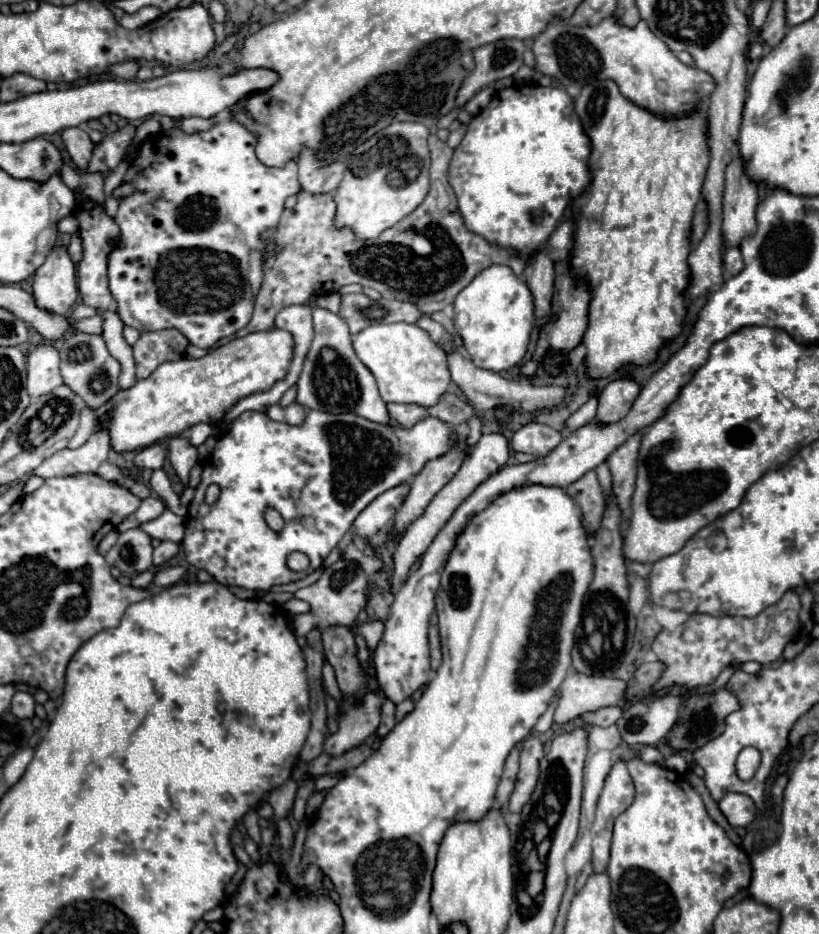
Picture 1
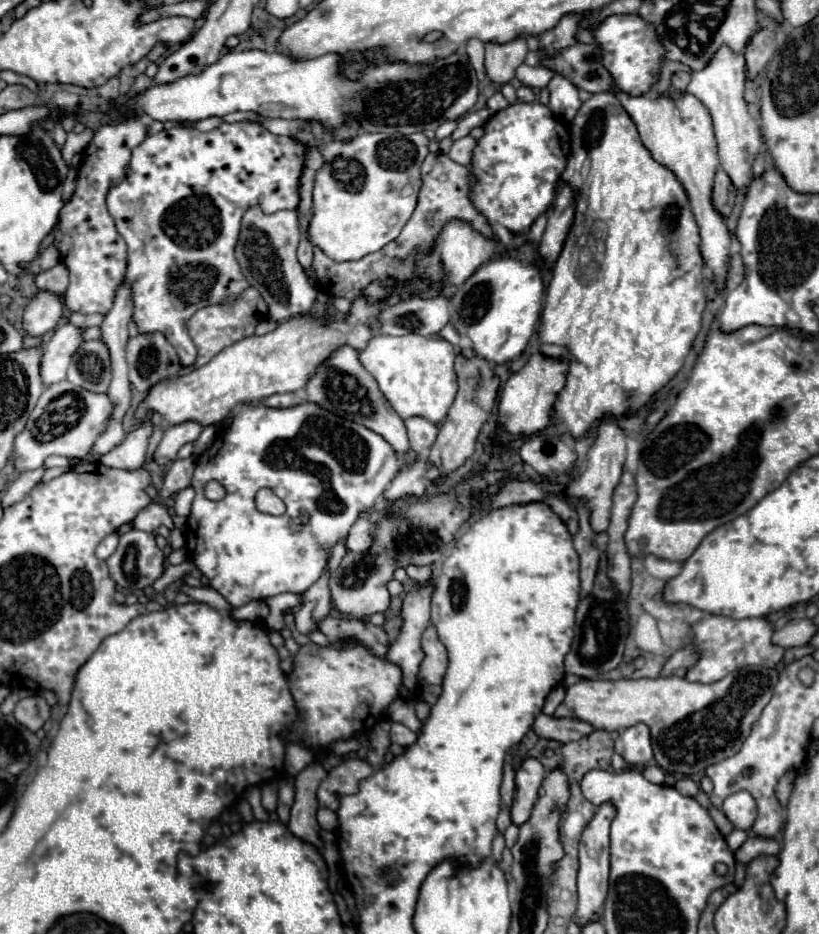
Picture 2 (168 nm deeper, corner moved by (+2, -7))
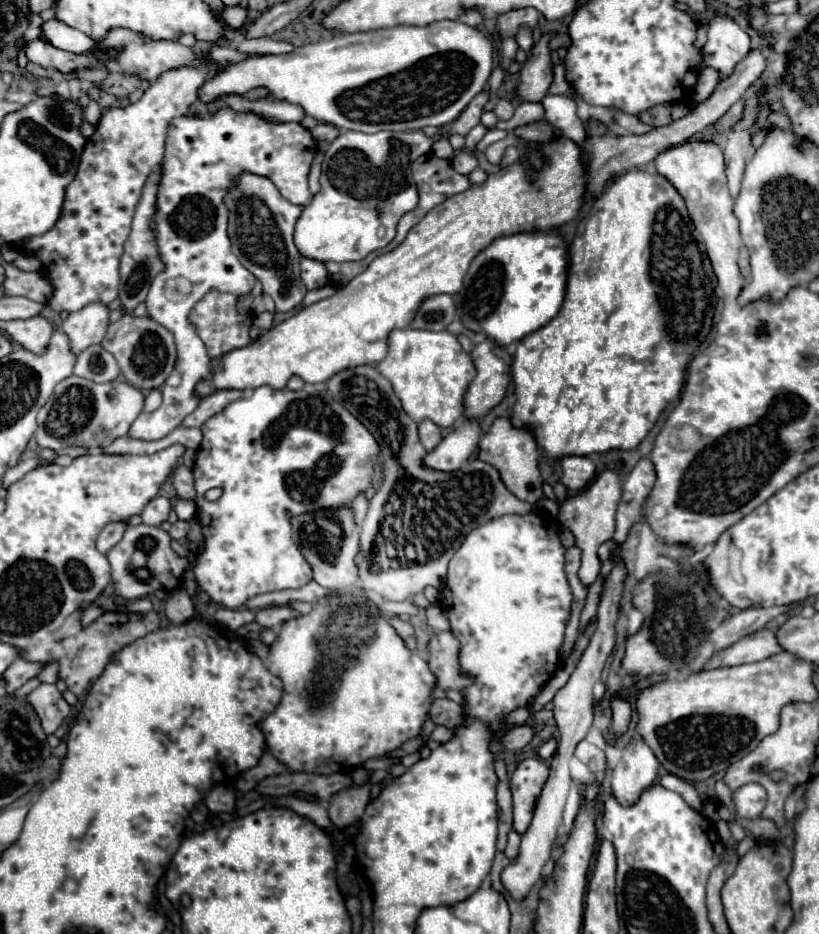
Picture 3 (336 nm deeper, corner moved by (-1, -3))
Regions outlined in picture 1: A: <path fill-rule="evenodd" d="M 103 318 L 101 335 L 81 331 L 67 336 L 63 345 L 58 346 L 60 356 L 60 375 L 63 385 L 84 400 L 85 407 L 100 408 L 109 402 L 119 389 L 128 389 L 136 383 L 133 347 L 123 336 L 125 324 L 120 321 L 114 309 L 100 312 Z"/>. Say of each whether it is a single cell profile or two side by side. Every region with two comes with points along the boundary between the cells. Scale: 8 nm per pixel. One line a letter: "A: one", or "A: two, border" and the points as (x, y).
A: two, border (101, 335), (107, 350), (119, 363), (119, 388)

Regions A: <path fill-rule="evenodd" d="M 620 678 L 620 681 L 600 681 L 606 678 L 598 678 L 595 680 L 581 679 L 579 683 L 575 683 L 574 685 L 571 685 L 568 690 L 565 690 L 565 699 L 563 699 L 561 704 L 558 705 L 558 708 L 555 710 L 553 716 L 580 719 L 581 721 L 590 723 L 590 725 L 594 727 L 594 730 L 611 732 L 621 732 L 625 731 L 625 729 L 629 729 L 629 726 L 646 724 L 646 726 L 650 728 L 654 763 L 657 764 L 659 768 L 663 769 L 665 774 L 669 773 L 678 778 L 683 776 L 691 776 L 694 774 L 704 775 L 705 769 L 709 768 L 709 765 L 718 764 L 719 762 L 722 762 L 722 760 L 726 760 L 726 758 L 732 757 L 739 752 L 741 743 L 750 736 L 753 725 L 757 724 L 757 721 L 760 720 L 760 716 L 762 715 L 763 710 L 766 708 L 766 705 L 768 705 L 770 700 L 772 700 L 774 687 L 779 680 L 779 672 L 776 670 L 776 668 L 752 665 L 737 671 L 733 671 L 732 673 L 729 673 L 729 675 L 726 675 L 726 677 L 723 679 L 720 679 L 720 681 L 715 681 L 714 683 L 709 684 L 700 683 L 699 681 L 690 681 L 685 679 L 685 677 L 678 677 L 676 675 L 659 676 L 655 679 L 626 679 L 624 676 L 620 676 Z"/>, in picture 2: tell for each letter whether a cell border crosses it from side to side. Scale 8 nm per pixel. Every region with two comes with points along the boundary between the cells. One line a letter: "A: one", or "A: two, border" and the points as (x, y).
A: one

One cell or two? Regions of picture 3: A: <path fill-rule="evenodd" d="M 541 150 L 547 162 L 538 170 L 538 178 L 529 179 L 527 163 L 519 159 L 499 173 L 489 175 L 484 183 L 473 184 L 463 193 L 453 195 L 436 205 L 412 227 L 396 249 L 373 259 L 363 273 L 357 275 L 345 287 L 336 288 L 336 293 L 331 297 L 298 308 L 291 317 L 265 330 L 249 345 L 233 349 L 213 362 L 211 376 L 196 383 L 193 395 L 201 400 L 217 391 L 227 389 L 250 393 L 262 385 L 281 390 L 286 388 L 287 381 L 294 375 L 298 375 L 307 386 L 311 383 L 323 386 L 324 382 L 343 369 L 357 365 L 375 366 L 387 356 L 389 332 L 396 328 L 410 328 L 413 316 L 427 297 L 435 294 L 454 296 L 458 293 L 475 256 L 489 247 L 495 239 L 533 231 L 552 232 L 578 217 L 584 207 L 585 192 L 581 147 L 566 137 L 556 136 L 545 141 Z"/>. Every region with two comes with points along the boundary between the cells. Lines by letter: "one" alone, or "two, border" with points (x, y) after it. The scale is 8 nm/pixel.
A: one

